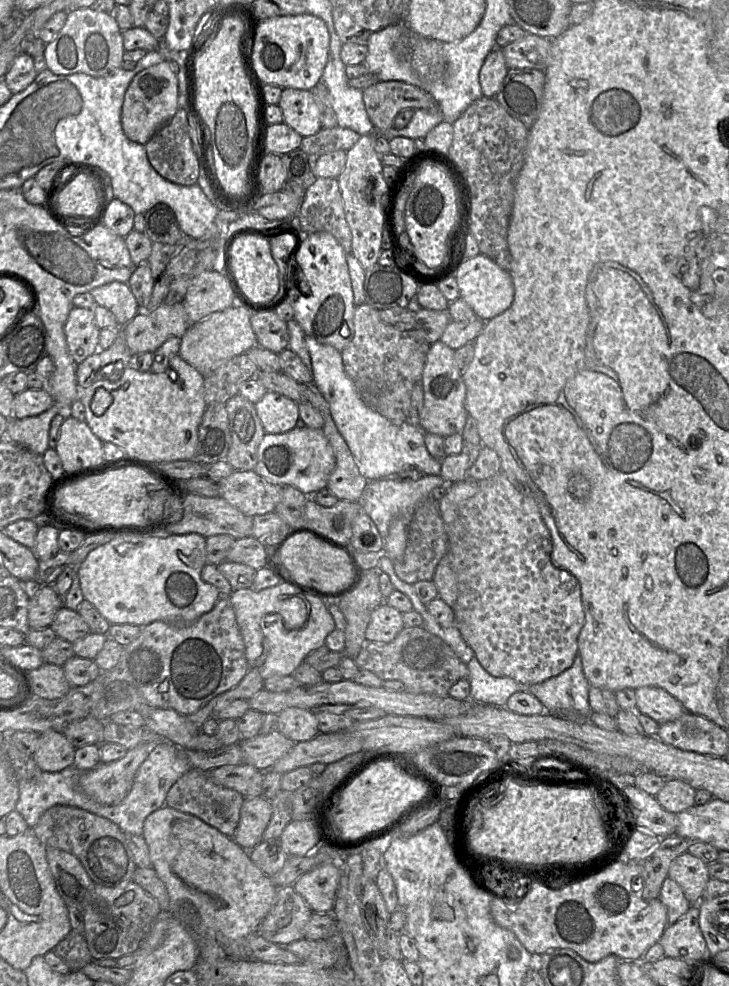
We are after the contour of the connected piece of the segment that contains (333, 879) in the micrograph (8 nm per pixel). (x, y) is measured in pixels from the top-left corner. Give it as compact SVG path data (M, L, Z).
M321 865L303 875L293 888L314 913L332 914L341 876L341 866Z

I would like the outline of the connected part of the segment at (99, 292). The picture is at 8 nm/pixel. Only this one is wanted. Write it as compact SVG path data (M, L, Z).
M110 282L92 289L90 294L97 305L114 314L119 327L123 327L139 313L139 306L127 283Z

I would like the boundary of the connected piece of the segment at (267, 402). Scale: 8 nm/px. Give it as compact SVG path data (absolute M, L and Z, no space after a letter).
M268 391L255 404L256 412L268 434L281 434L296 428L299 420L298 403L290 398Z

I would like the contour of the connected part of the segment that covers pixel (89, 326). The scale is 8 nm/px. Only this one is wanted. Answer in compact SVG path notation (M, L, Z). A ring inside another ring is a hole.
M73 307L64 332L68 351L77 365L98 351L100 329L92 309Z

